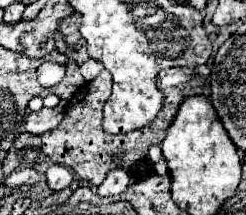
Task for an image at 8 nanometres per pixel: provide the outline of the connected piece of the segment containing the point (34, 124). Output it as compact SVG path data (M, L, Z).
M62 100L56 108L42 108L38 112L30 112L26 118L26 124L24 124L26 132L40 136L48 130L58 128L62 118L64 118L64 106L66 106L66 102Z

